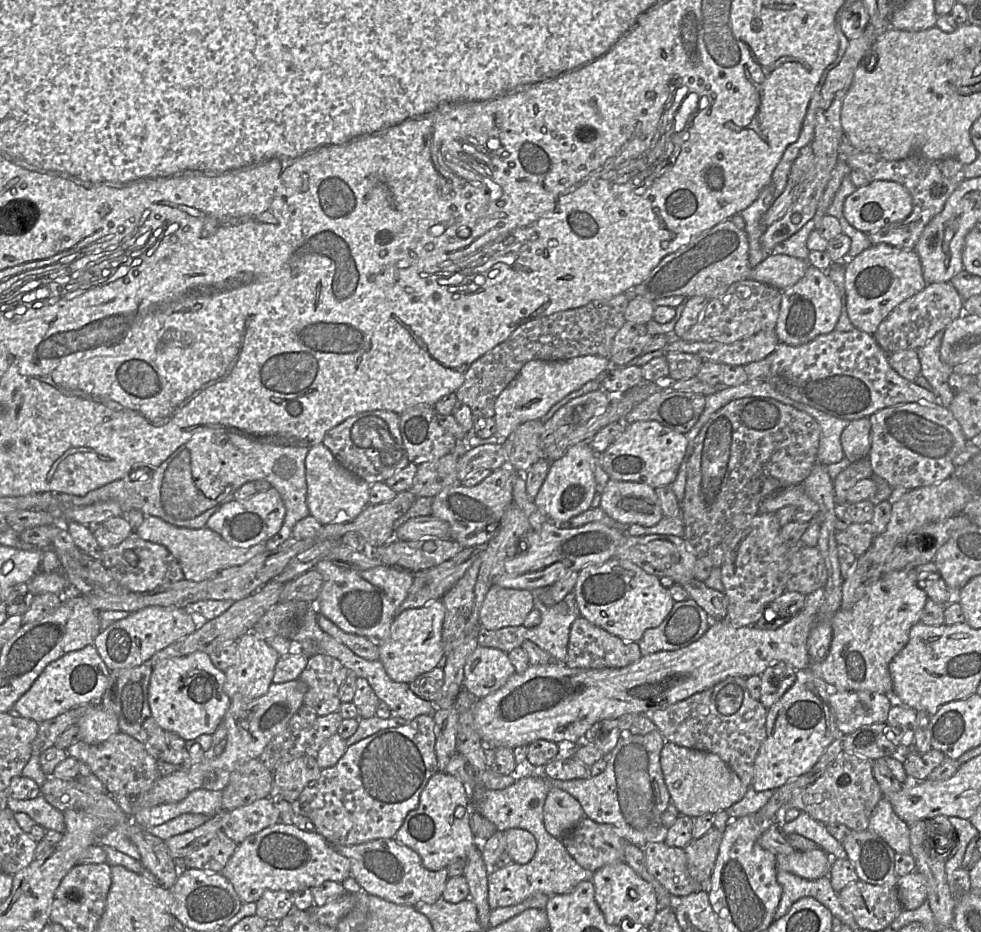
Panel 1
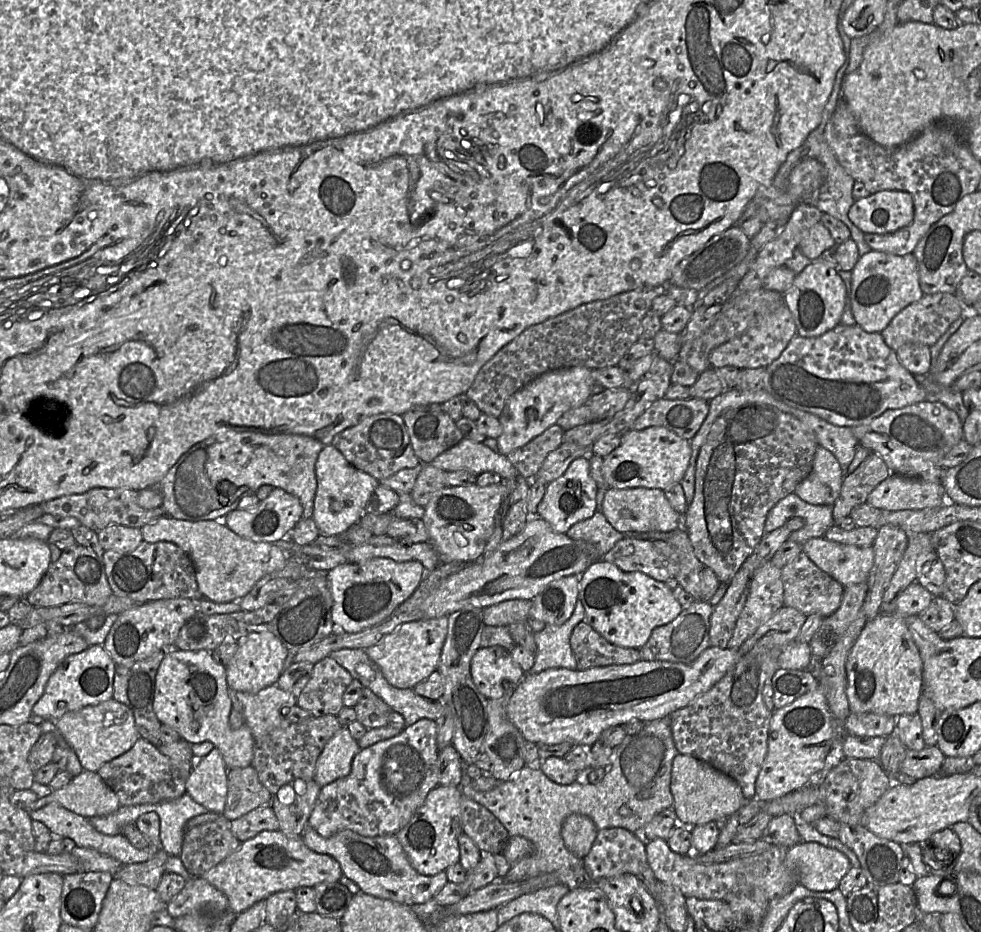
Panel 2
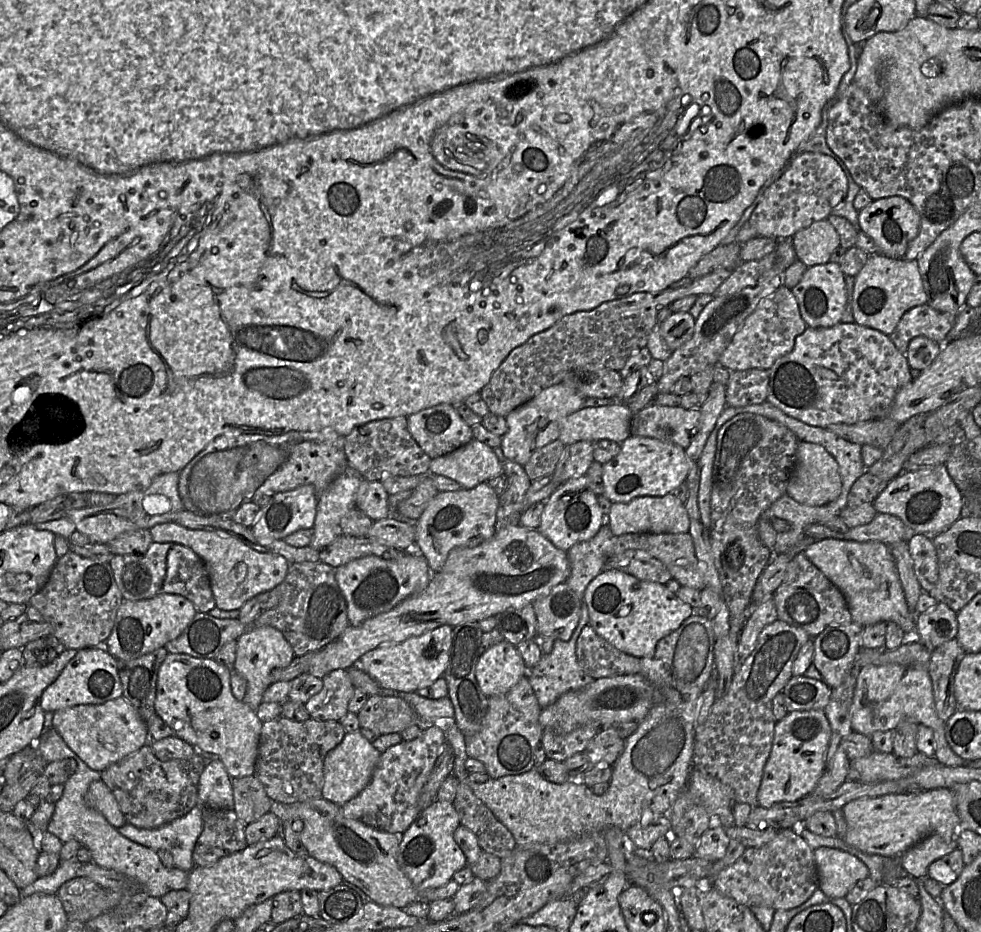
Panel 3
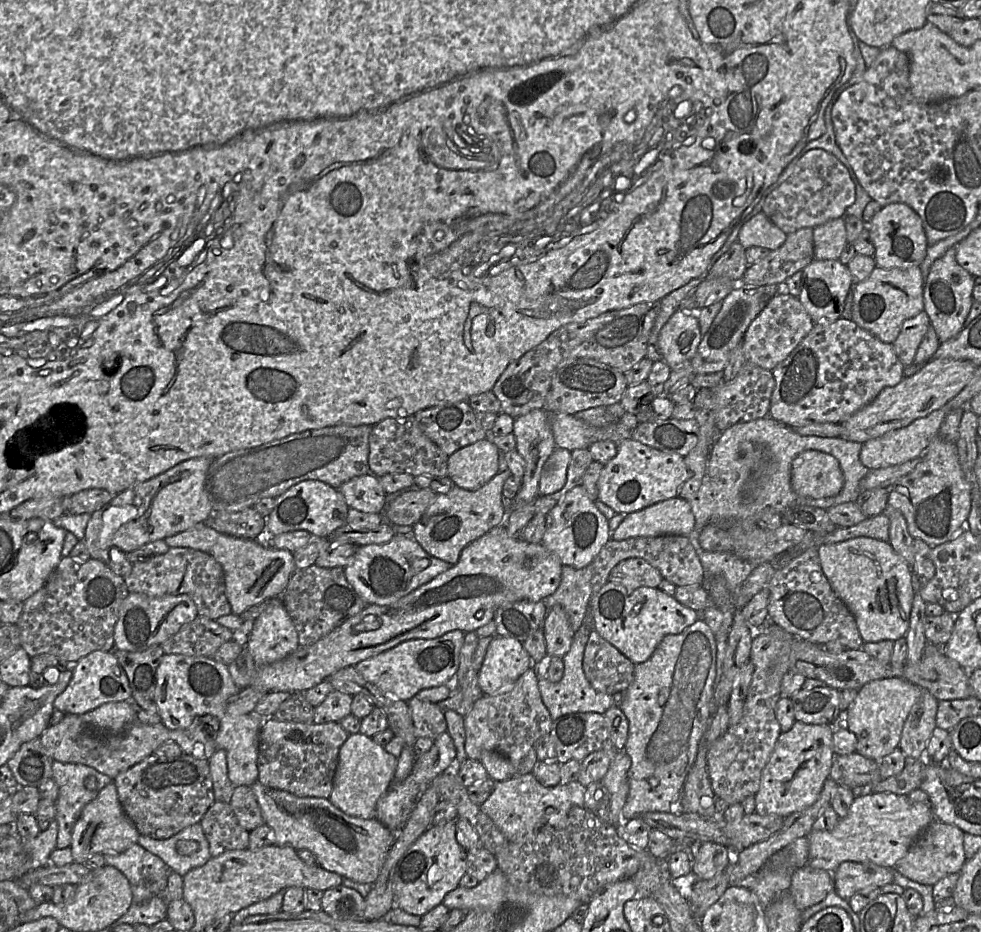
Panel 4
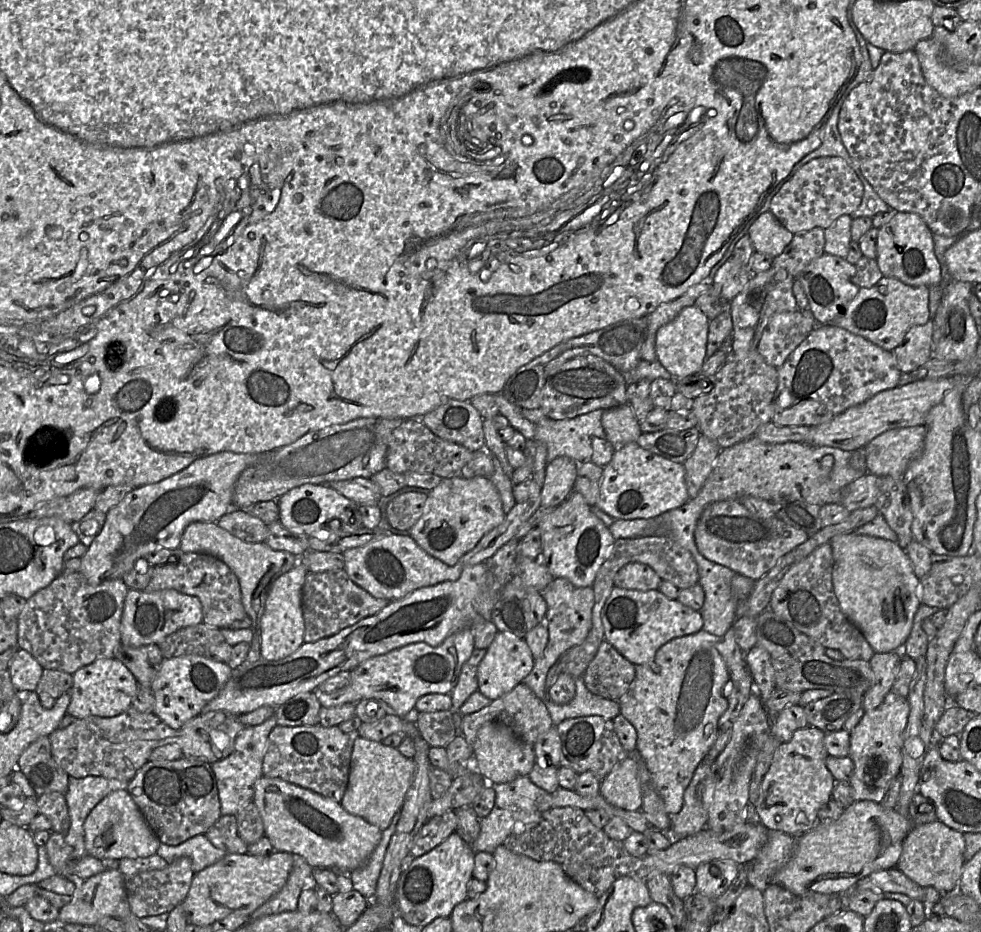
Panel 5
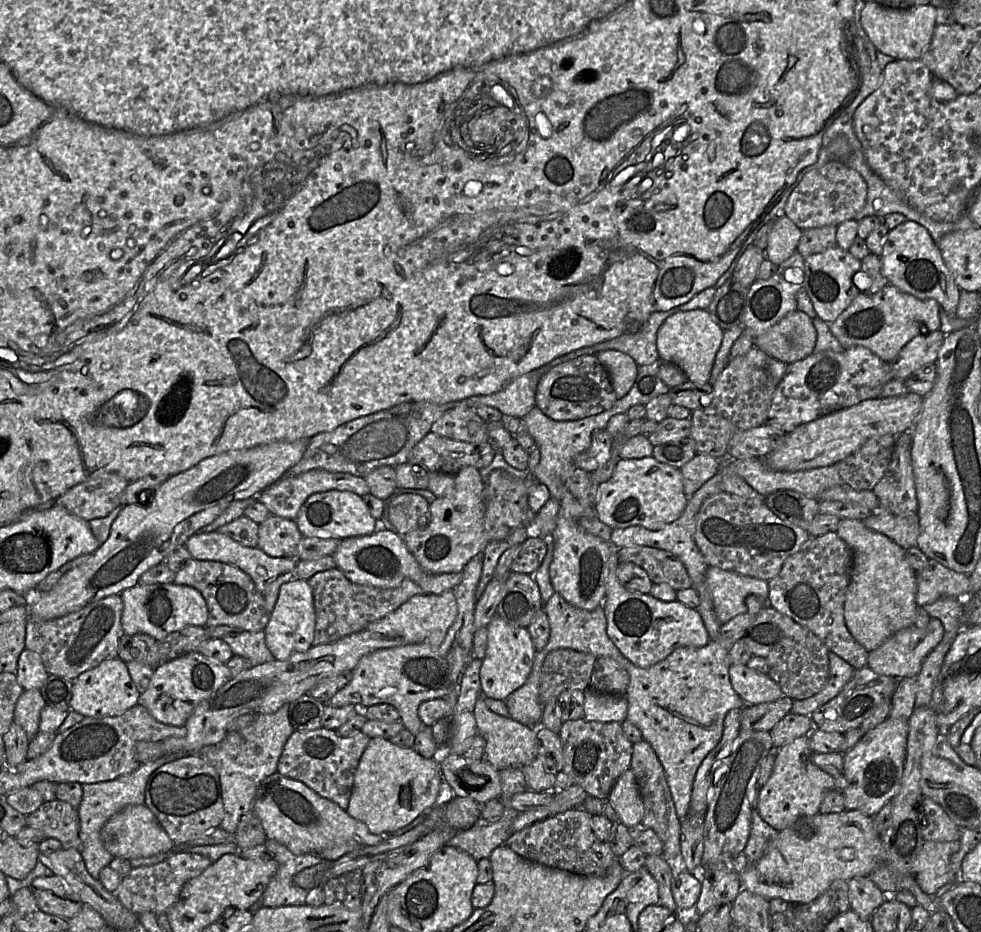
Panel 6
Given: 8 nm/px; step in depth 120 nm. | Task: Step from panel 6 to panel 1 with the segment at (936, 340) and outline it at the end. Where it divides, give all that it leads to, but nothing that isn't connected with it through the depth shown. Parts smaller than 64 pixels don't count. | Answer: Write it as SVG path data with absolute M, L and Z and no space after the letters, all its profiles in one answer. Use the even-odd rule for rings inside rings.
M951 282L930 283L897 305L880 323L874 337L888 354L906 349L917 350L964 313L963 302Z

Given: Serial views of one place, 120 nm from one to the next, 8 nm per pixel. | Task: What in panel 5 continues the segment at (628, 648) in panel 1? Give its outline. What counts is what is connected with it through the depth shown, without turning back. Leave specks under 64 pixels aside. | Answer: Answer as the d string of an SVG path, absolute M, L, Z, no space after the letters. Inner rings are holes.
M604 639L589 663L583 680L593 694L618 701L630 689L635 675L635 665Z

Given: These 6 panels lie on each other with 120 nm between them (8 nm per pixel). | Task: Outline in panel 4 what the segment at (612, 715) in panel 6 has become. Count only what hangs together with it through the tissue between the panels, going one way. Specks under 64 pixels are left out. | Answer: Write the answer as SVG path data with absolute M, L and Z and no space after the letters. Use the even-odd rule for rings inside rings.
M587 611L583 624L574 634L573 642L569 651L562 657L564 674L559 682L553 683L547 678L547 659L550 658L550 656L546 655L543 660L537 663L534 667L535 673L536 671L538 673L538 686L543 703L548 709L552 720L577 712L595 712L605 714L609 708L618 706L618 696L611 696L596 691L585 676L583 670L583 655L591 630L592 615L591 621L589 622Z

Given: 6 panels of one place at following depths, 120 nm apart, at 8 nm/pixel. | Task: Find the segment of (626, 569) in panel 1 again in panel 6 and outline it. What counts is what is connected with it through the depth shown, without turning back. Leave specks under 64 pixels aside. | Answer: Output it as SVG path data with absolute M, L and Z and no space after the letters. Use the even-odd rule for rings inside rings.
M612 546L607 575L605 611L606 632L618 650L633 664L648 668L669 656L679 647L703 647L711 640L703 619L694 608L678 600L665 602L651 594L626 591L616 577L620 563L616 548Z

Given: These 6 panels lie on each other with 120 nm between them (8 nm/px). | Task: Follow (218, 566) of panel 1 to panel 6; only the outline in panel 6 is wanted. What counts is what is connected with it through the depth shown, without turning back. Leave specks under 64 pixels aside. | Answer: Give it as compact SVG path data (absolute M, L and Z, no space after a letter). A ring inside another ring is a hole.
M218 531L197 532L189 537L185 544L193 558L212 560L238 567L247 573L265 599L266 609L271 613L277 602L282 584L296 577L296 559L289 557L271 557L258 547L247 547Z

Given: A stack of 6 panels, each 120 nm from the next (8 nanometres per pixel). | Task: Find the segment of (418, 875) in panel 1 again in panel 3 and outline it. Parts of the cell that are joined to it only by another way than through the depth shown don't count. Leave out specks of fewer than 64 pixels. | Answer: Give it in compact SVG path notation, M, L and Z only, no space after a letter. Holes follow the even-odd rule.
M312 798L290 804L274 803L270 811L277 815L280 823L286 820L301 820L301 842L308 854L335 867L344 879L364 890L370 899L379 905L403 909L417 901L431 903L434 900L453 898L460 888L452 879L441 887L418 891L398 865L399 835L346 818L341 806L329 800Z

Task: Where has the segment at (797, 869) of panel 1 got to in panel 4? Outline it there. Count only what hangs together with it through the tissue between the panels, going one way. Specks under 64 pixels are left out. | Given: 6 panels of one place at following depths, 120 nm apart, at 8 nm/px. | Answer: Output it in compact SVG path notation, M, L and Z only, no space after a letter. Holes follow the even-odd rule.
M842 862L832 872L834 892L846 901L865 889L893 884L893 868L872 862Z

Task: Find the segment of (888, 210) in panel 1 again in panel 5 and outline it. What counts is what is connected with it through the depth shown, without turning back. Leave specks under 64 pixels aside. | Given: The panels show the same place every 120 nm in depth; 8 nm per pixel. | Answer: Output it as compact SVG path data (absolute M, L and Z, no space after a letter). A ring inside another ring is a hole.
M895 211L889 222L878 229L877 263L884 276L910 286L943 286L941 266L935 256L933 234L915 213Z

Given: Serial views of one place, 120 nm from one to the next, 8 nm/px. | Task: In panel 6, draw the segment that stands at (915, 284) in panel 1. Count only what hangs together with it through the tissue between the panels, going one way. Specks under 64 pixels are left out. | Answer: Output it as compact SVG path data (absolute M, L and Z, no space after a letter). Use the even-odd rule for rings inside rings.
M887 284L876 293L861 292L831 323L830 331L844 348L863 346L890 363L915 336L940 330L940 306L934 299L919 299Z

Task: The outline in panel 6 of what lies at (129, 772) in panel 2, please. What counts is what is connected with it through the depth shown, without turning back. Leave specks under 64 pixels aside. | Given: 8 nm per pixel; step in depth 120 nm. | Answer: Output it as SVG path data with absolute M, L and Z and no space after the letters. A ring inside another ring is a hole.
M188 754L153 772L145 789L145 805L176 847L220 827L224 817L219 775L200 754Z

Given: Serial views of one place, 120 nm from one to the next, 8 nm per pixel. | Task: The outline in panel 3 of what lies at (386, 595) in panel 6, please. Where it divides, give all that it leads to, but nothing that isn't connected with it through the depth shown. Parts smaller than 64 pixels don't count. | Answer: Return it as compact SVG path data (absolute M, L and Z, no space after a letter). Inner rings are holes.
M320 561L290 563L280 589L282 598L279 604L262 611L253 626L278 629L291 644L295 656L320 650L338 638L350 625L346 599L336 581L336 568Z

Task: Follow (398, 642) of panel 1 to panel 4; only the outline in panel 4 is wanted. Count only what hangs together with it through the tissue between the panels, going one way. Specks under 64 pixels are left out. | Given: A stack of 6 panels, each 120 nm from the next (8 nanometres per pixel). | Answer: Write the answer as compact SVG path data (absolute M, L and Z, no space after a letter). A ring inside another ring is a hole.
M453 630L433 639L411 639L355 665L359 673L382 692L409 701L421 690L446 684L459 668L465 632Z

